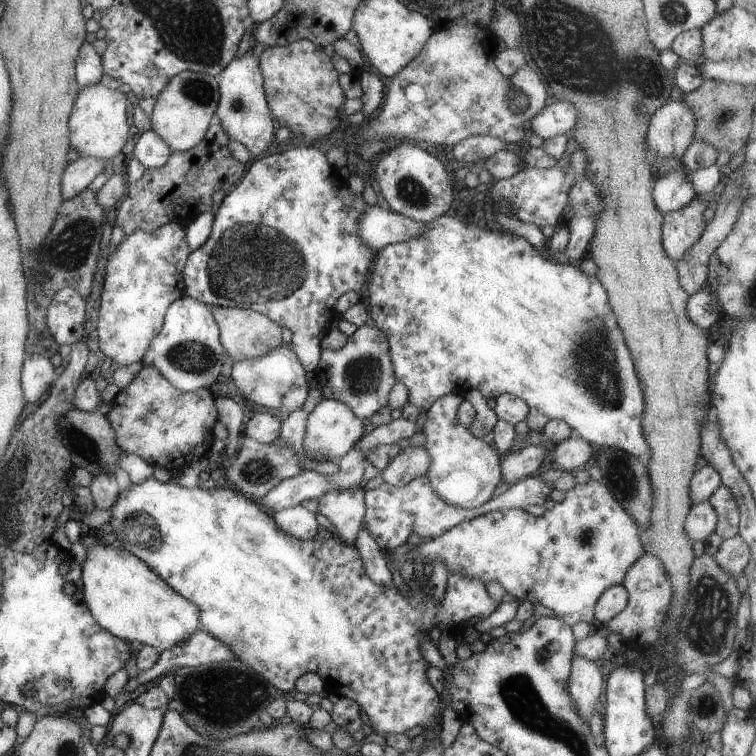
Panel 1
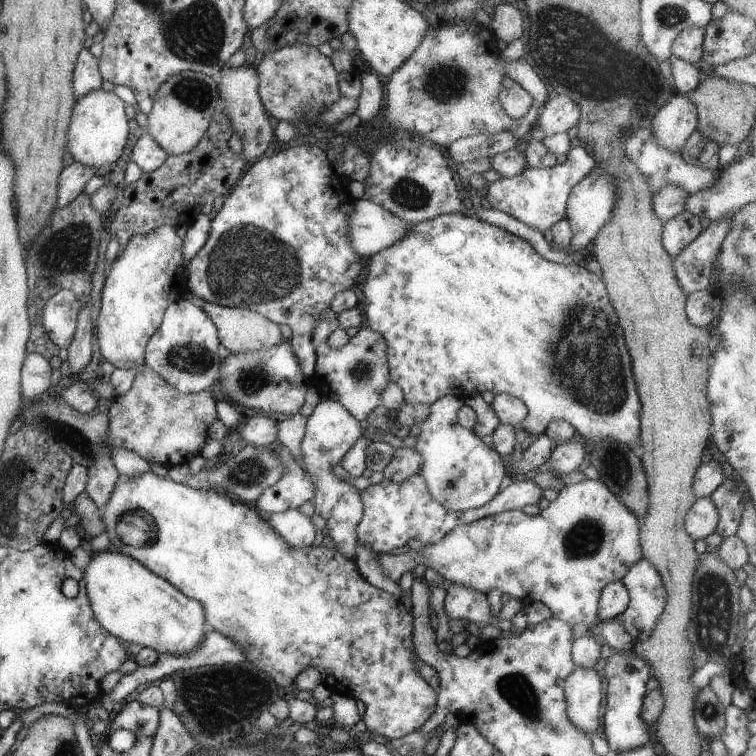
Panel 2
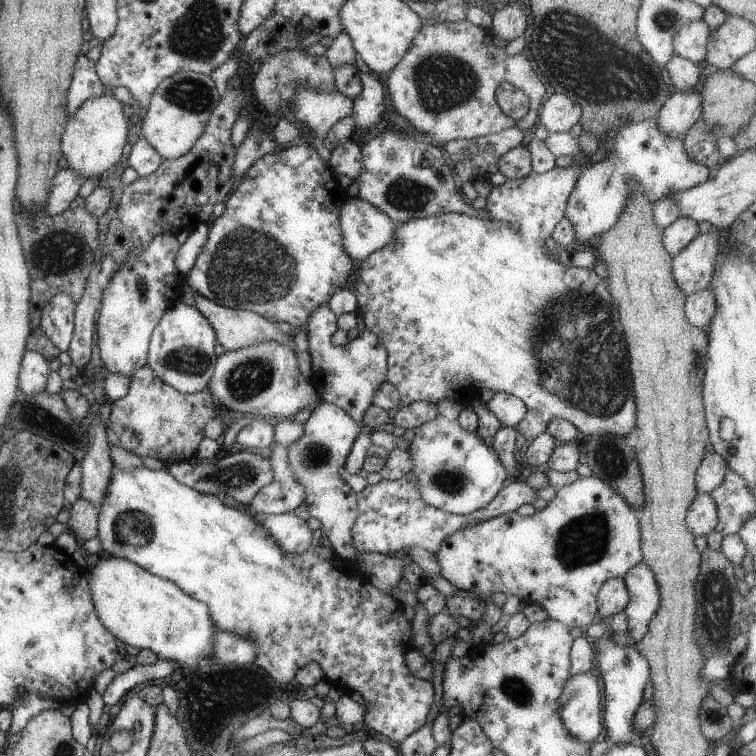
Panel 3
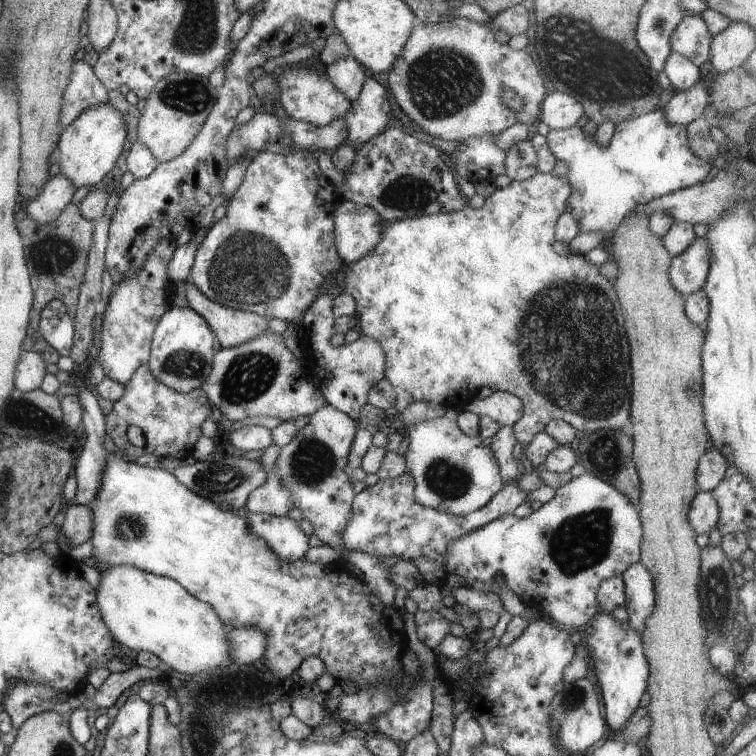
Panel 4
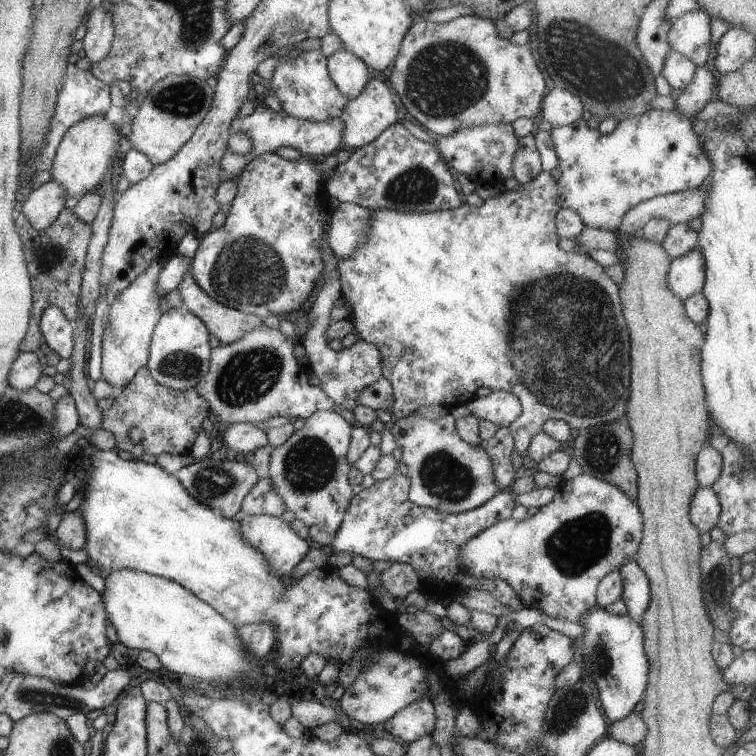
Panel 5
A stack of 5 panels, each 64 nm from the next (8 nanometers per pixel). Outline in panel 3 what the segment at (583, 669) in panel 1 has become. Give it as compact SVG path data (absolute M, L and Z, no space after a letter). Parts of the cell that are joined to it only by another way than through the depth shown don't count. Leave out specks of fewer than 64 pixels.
M578 673L571 675L565 682L557 703L560 705L559 717L571 737L592 744L593 740L601 734L604 726L601 722L599 702L601 702L601 692L599 692L599 684L593 674Z

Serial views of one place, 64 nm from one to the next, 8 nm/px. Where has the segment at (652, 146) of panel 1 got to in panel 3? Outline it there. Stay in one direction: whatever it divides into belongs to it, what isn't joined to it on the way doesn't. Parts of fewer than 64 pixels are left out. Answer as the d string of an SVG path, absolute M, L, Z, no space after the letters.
M698 88L687 91L673 91L673 94L665 100L659 113L656 115L656 126L658 130L671 139L682 139L687 130L700 117L700 92Z

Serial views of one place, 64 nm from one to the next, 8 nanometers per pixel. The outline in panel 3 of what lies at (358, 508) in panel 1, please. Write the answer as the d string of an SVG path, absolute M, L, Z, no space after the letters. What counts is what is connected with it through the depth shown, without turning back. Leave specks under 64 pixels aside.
M321 400L311 410L311 416L302 428L303 435L286 447L289 469L303 486L302 502L307 506L309 515L319 521L319 529L331 543L333 554L345 562L355 563L358 552L352 546L350 531L358 514L356 493L341 480L338 470L344 467L345 458L362 427L335 404Z

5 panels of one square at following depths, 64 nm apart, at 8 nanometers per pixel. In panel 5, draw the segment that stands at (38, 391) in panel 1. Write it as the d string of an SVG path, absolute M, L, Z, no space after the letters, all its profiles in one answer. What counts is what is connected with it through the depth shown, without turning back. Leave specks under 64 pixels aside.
M20 352L15 354L15 360L11 362L11 368L7 372L7 384L16 390L27 390L32 388L42 375L42 365L39 364L37 356L31 352Z

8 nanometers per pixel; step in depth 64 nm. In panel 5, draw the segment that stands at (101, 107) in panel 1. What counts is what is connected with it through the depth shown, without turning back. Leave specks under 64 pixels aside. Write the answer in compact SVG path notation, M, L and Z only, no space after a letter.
M97 114L97 116L75 122L75 125L65 130L53 154L51 168L49 168L49 180L57 182L63 188L66 199L73 198L73 196L79 199L87 192L97 189L107 166L116 157L119 137L119 131L114 124L106 120L105 115Z

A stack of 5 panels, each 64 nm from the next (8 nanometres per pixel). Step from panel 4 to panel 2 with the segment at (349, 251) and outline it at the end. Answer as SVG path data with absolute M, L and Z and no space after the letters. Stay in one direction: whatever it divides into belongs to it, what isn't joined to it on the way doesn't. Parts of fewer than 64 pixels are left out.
M355 199L347 214L347 236L353 252L367 260L373 254L401 240L409 223L366 199Z

